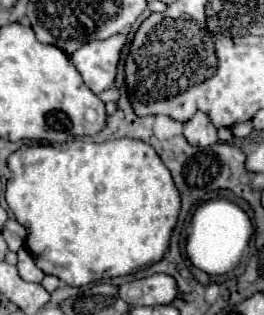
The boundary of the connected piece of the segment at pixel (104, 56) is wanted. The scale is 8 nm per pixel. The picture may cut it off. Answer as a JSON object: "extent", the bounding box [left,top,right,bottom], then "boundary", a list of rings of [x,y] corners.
{"extent":[71,33,127,93],"boundary":[[[127,33],[113,35],[111,39],[85,43],[71,55],[73,65],[81,73],[85,85],[93,93],[103,93],[115,83],[121,51],[127,45]]]}

